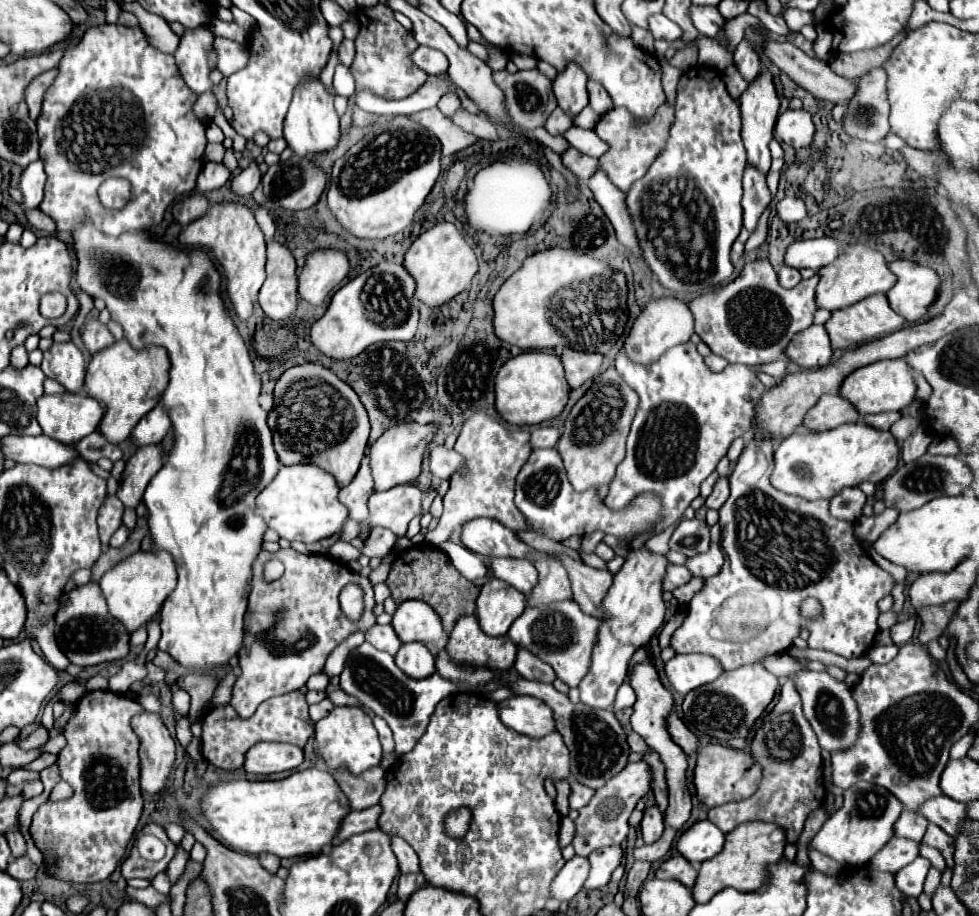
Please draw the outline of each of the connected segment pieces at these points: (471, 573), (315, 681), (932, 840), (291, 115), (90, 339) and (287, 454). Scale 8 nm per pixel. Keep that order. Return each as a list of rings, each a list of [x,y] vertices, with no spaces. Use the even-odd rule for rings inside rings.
[[[446,541],[440,545],[440,549],[450,557],[452,565],[470,581],[476,581],[476,579],[482,579],[486,575],[486,567],[484,563],[480,561],[480,557],[476,553],[472,553],[470,549],[466,549],[464,545],[458,545],[458,543],[452,543],[452,541]]]
[[[318,673],[318,675],[314,675],[314,677],[310,677],[310,679],[308,679],[306,687],[308,687],[308,689],[312,689],[312,691],[326,691],[328,681],[330,681],[330,679],[328,679],[324,673]]]
[[[928,823],[928,829],[926,829],[926,835],[924,835],[922,841],[928,843],[928,845],[932,845],[932,847],[936,847],[936,849],[940,849],[940,853],[944,855],[948,867],[954,865],[954,861],[952,861],[952,855],[954,855],[954,839],[950,835],[946,835],[938,825]]]
[[[312,79],[300,89],[296,89],[294,99],[290,103],[286,121],[284,121],[284,139],[288,147],[304,159],[316,159],[320,153],[330,153],[338,141],[340,141],[340,127],[338,127],[338,115],[332,105],[332,97],[326,93],[320,79]]]
[[[90,319],[84,325],[82,341],[84,341],[84,345],[90,353],[96,353],[98,349],[104,349],[104,347],[112,345],[114,337],[112,337],[112,333],[108,331],[108,327],[104,323],[100,323],[98,319]]]
[[[302,363],[284,371],[274,389],[274,409],[268,415],[268,425],[274,433],[274,447],[282,465],[312,463],[328,471],[338,481],[338,487],[346,487],[358,473],[370,433],[368,415],[358,395],[328,367],[318,363]]]

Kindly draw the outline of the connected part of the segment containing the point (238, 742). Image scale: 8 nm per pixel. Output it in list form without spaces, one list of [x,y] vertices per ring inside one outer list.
[[[294,691],[266,699],[248,719],[238,717],[234,707],[230,705],[214,707],[202,723],[202,755],[208,763],[226,771],[234,771],[242,767],[244,753],[260,741],[284,741],[304,747],[312,735],[314,735],[314,725],[308,717],[308,703],[304,699],[304,693]]]

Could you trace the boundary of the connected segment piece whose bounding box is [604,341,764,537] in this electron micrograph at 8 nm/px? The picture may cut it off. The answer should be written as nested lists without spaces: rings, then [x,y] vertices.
[[[690,341],[672,347],[660,357],[660,361],[648,367],[630,363],[624,351],[620,351],[616,357],[616,369],[622,375],[622,379],[638,393],[640,403],[628,435],[626,459],[620,463],[616,477],[610,483],[604,503],[612,511],[622,511],[630,507],[630,501],[634,501],[634,497],[642,493],[656,493],[662,503],[660,519],[656,521],[656,525],[640,531],[636,537],[660,535],[662,531],[666,531],[670,525],[678,523],[684,517],[684,511],[690,507],[692,499],[700,495],[700,483],[716,469],[718,461],[728,453],[732,441],[736,437],[744,437],[750,433],[750,419],[754,415],[754,405],[760,399],[764,385],[746,365],[728,365],[720,373],[710,371],[704,359],[698,355],[696,345]]]

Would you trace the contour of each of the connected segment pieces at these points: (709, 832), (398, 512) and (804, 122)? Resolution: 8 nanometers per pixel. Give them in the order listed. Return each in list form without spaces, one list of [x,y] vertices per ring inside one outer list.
[[[708,819],[694,823],[678,839],[678,851],[694,865],[718,855],[724,847],[724,833]]]
[[[412,483],[396,485],[382,493],[372,493],[368,499],[370,529],[380,525],[392,529],[398,537],[402,537],[412,517],[416,517],[416,513],[420,511],[420,497],[422,491]]]
[[[786,109],[776,121],[776,137],[794,149],[808,147],[814,137],[814,121],[806,109]]]

